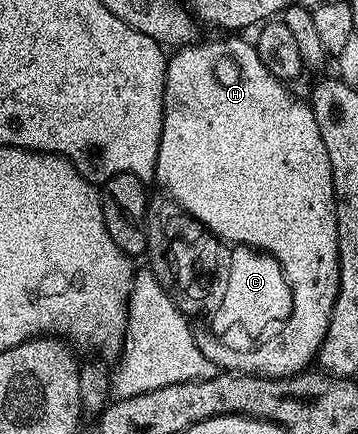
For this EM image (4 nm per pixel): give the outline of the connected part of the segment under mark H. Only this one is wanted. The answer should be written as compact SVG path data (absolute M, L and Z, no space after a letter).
M231 34L228 40L211 40L208 44L192 42L176 51L167 62L165 78L165 106L163 107L163 125L161 126L161 142L157 150L157 166L155 180L162 191L172 196L190 216L194 216L206 231L218 236L220 240L231 246L246 245L259 249L272 256L283 268L284 276L292 290L292 312L286 321L278 325L276 336L268 335L260 339L254 346L245 349L230 349L222 339L211 332L210 327L194 329L197 350L215 364L216 369L225 372L240 372L250 376L265 378L285 378L306 373L307 368L319 355L319 348L325 342L325 334L329 330L329 318L333 314L333 306L339 293L339 239L337 238L337 214L335 213L335 191L333 190L333 174L329 166L329 154L325 150L325 142L321 138L321 130L315 121L315 115L306 99L298 100L290 92L288 85L278 80L269 70L265 70L265 62L257 54L254 43L250 39L238 40L238 35Z

